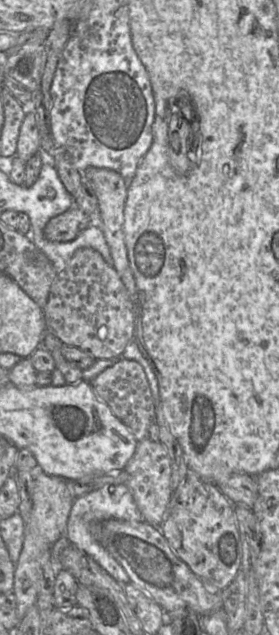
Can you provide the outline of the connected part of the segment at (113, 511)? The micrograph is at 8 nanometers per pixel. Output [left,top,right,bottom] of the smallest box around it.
[66,484,144,585]

